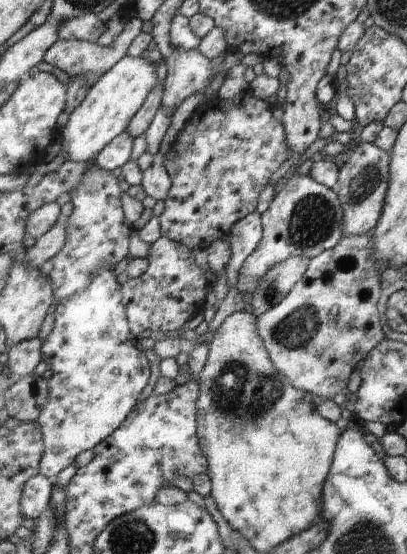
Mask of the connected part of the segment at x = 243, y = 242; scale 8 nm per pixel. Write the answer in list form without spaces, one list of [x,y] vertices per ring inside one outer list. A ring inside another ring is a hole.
[[[251,213],[231,229],[227,241],[233,247],[233,259],[225,275],[227,283],[231,283],[233,289],[235,285],[239,285],[239,273],[245,267],[247,259],[257,251],[257,247],[261,247],[263,237],[265,237],[265,227],[263,227],[263,215],[259,213]]]

